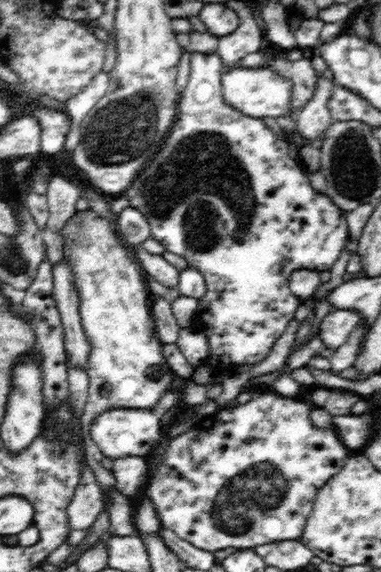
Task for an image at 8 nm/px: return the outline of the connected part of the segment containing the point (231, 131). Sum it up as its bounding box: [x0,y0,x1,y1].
[124,51,349,373]

